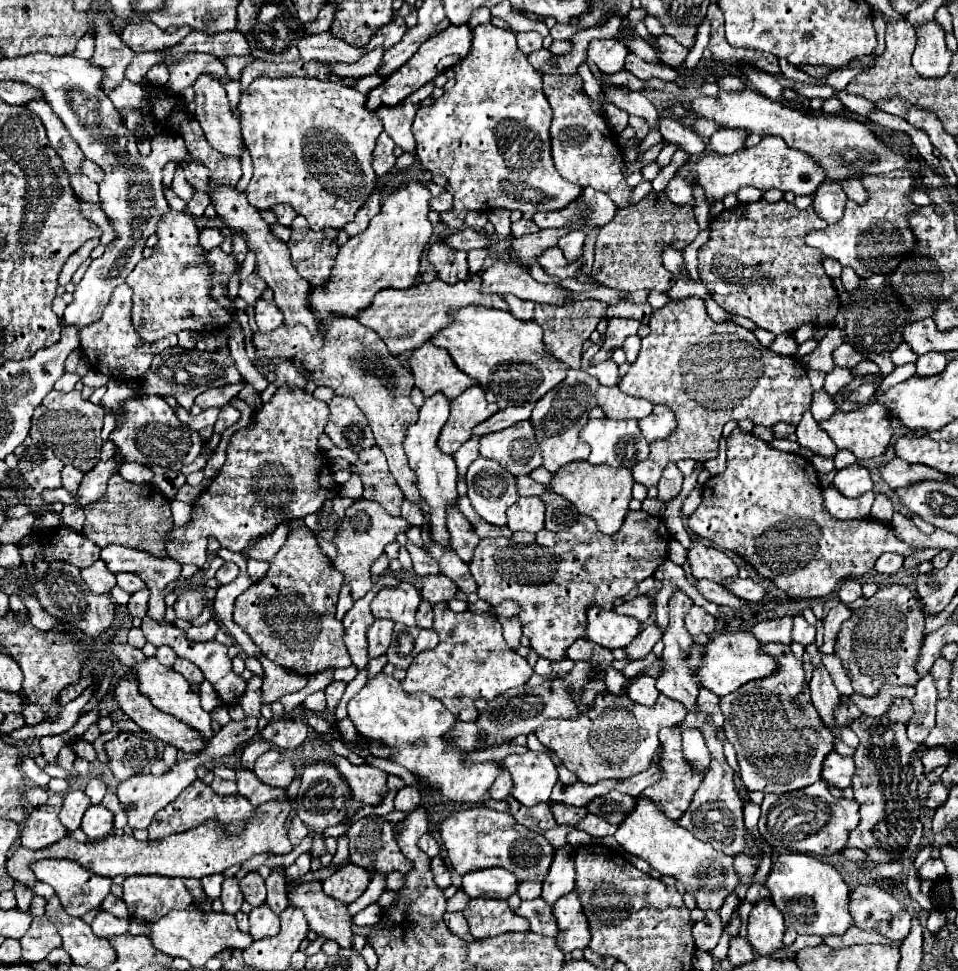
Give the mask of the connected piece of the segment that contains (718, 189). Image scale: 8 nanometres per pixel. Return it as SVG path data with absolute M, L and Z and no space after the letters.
M766 136L760 140L760 144L752 148L742 148L736 154L720 156L720 154L704 154L698 160L688 160L678 168L670 184L666 186L666 196L674 204L688 204L694 208L694 198L692 190L700 186L706 194L706 202L714 204L724 200L726 194L736 194L744 186L754 186L758 190L770 190L778 188L782 192L794 192L796 196L806 196L812 194L822 182L824 182L824 172L820 166L804 152L792 150L786 146L786 142L778 136Z

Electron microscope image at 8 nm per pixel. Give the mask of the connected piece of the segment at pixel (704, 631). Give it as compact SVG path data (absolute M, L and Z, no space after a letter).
M692 606L684 618L688 632L694 638L708 638L714 634L716 628L716 618L712 614L708 614L704 608L700 606Z

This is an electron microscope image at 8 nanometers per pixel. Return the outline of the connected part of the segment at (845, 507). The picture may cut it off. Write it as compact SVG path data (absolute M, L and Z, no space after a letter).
M826 486L826 488L822 488L822 502L824 502L824 510L832 518L840 518L840 520L854 520L856 518L856 520L860 520L860 518L870 516L874 492L862 494L858 498L846 498L834 486Z

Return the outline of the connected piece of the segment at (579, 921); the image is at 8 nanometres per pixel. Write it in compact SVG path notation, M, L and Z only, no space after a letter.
M570 892L564 898L558 898L552 912L558 920L556 946L560 946L564 952L574 952L576 948L584 950L590 942L590 932L578 894Z

